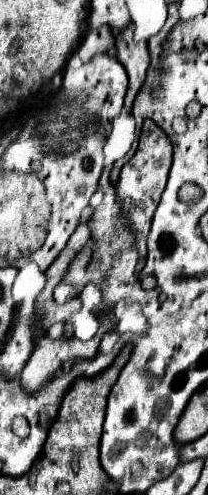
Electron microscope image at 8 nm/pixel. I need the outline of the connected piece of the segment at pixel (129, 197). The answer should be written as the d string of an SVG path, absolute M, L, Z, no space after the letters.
M146 119L144 127L142 127L138 151L122 167L122 173L120 173L120 179L118 179L118 185L116 185L118 187L118 197L120 197L122 207L124 207L124 213L130 219L132 229L136 233L136 245L138 245L138 251L140 251L138 271L144 267L144 261L146 261L146 237L150 233L150 223L152 223L154 211L160 203L160 195L166 187L170 165L172 165L172 143L168 141L166 133L154 121Z

